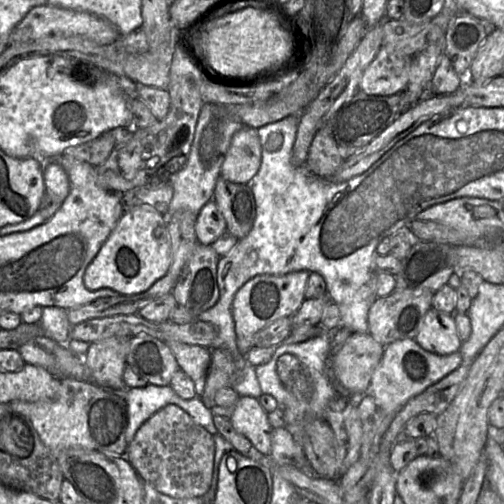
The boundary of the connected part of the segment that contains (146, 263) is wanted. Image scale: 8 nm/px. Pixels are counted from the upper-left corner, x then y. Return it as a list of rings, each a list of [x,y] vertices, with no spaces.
[[[148,205],[124,211],[99,252],[84,273],[89,290],[109,288],[118,294],[136,295],[147,291],[164,277],[171,264],[171,243],[166,217]]]

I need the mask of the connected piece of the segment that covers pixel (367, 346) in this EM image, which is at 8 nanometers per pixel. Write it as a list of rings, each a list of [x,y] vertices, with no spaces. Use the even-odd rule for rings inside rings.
[[[369,332],[353,333],[333,359],[339,382],[353,395],[368,394],[371,377],[384,348]]]

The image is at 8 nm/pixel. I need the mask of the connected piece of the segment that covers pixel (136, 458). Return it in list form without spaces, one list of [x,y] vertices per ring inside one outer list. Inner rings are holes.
[[[169,404],[158,410],[136,432],[124,456],[142,481],[176,499],[203,497],[212,481],[214,435],[197,424],[181,407]]]

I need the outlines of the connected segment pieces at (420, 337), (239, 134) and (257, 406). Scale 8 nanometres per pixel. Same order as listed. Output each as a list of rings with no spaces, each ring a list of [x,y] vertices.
[[[430,308],[423,317],[414,339],[424,350],[449,355],[460,350],[459,338],[454,315]]]
[[[243,126],[232,137],[221,176],[234,183],[248,184],[260,168],[262,145],[257,129]]]
[[[240,396],[232,416],[229,418],[237,432],[246,436],[253,447],[263,455],[271,453],[271,431],[268,412],[258,399]]]

